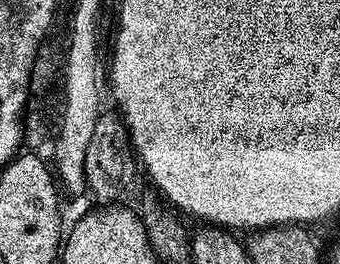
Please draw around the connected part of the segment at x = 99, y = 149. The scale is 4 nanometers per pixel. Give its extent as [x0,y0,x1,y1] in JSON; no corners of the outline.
[84,110,149,209]

